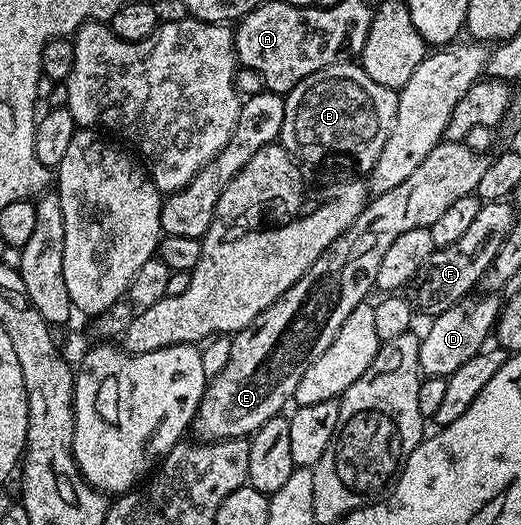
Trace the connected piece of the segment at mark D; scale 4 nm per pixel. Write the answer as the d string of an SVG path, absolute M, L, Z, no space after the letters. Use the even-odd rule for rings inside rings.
M497 294L497 296L484 295L481 299L476 298L477 297L469 297L463 299L462 302L456 303L450 309L446 309L446 313L435 316L435 318L429 322L432 324L429 325L428 332L423 332L420 340L420 369L425 376L447 377L452 375L454 369L466 365L466 361L470 361L470 357L474 357L474 353L485 350L486 344L489 342L487 339L490 339L499 320L502 310L502 299L499 294Z

